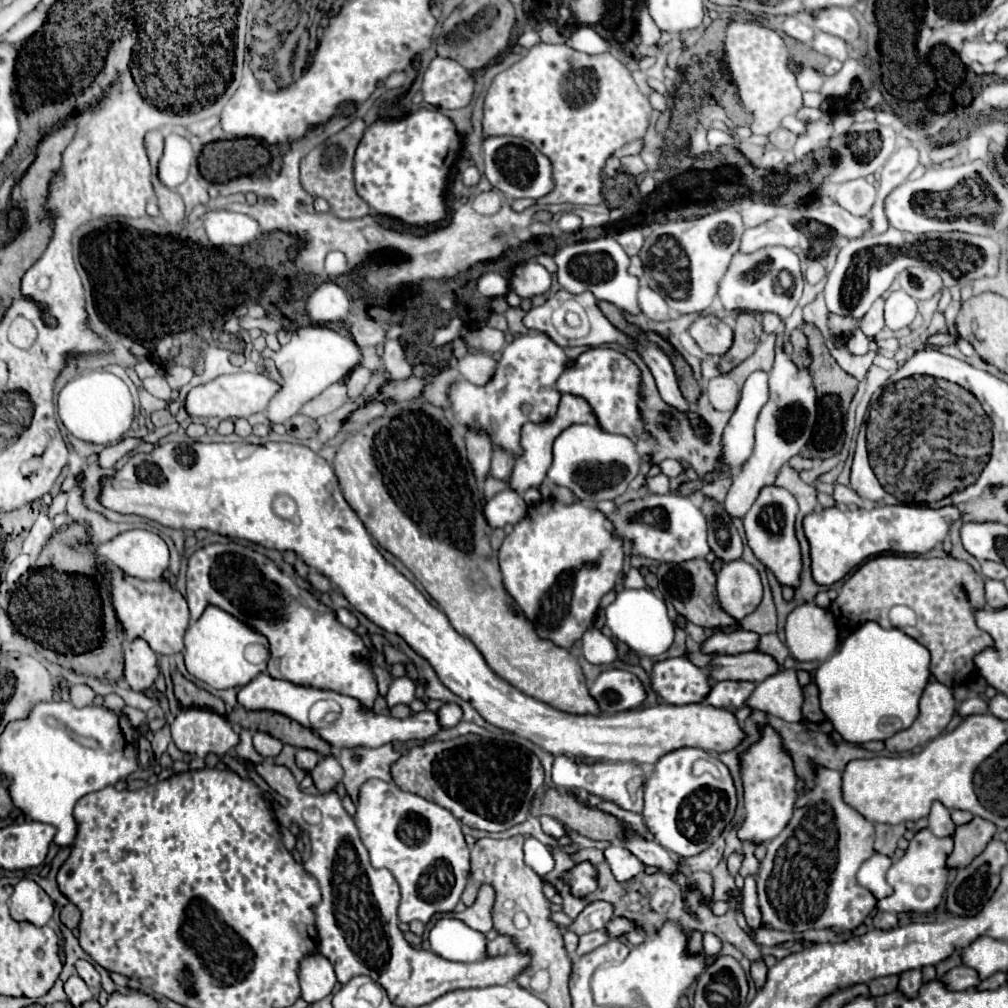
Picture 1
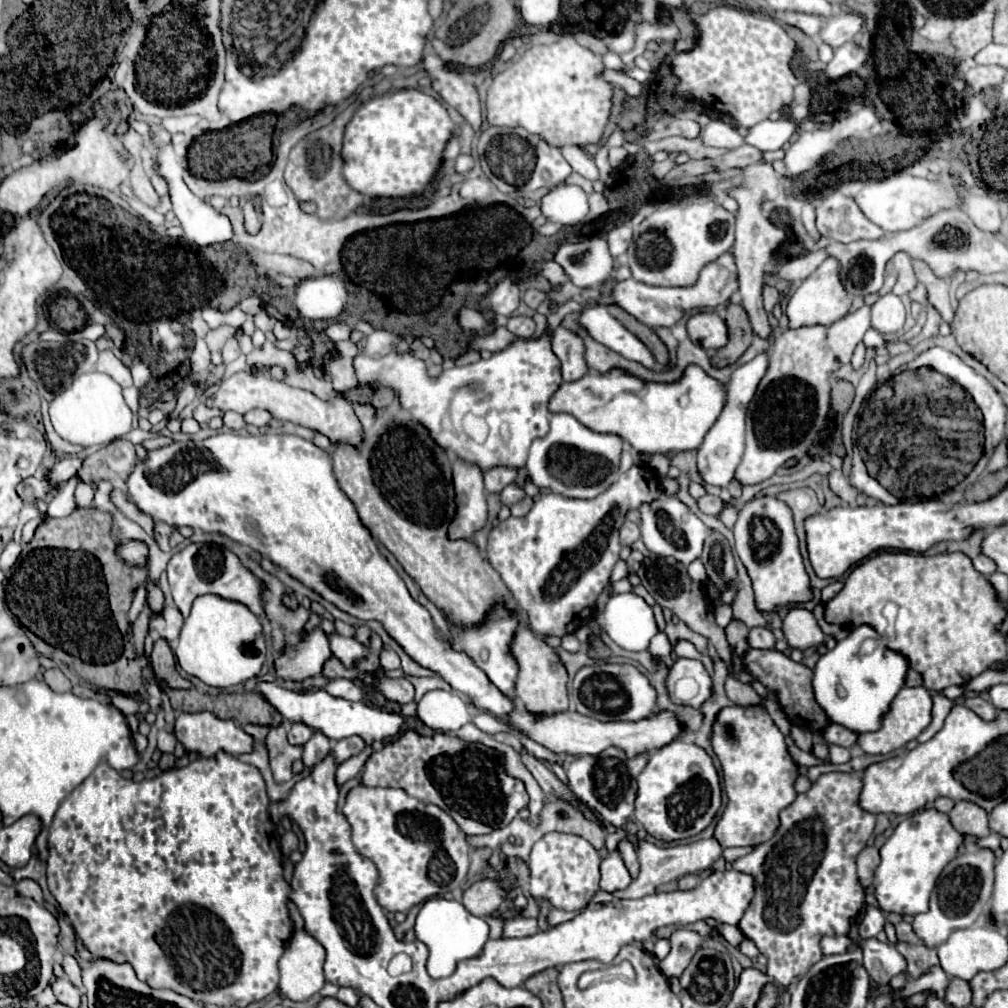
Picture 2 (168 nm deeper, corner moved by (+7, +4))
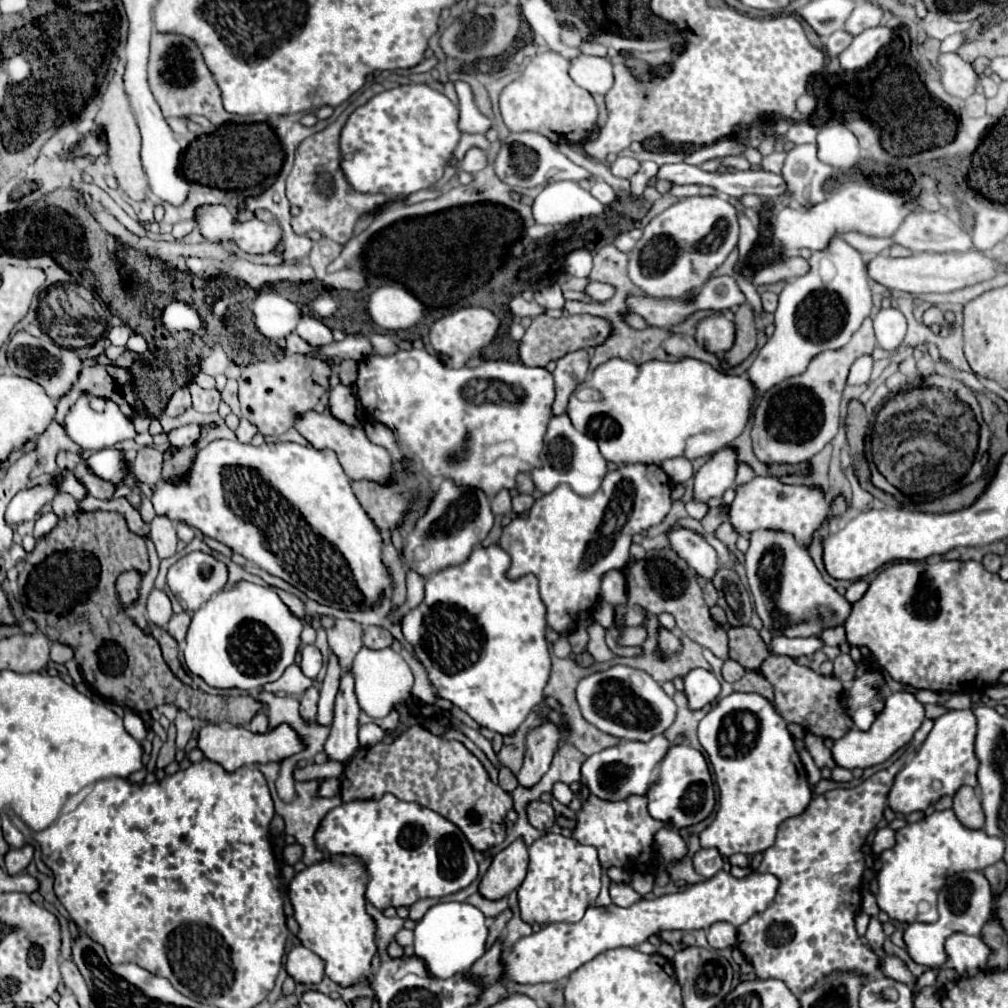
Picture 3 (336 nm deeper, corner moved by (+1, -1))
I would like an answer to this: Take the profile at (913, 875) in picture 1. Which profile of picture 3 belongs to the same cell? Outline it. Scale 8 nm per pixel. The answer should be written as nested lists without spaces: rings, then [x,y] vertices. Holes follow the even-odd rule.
[[[951,810],[933,812],[921,822],[913,822],[897,830],[897,844],[881,852],[881,870],[877,874],[875,894],[877,904],[891,916],[891,920],[907,924],[937,922],[937,892],[945,884],[945,879],[962,871],[983,870],[999,862],[1003,854],[1005,842],[1001,838],[991,838],[983,830],[965,828]],[[933,826],[943,826],[943,832],[933,832]]]

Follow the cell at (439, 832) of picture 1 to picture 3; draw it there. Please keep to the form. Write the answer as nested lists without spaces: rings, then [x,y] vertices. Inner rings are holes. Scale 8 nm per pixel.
[[[385,794],[379,800],[353,800],[341,804],[321,822],[315,840],[325,854],[355,854],[367,864],[369,884],[365,896],[377,910],[387,910],[391,906],[409,908],[421,898],[443,898],[467,888],[477,878],[475,850],[463,832],[441,814],[415,802],[403,802],[393,794]]]

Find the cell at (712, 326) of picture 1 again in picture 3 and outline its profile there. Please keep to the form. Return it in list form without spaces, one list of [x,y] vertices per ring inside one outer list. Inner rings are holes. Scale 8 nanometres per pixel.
[[[721,314],[707,316],[707,318],[703,318],[703,320],[697,324],[695,340],[697,340],[707,352],[713,352],[713,354],[727,352],[727,350],[733,346],[733,342],[735,342],[733,322],[729,322],[729,320],[727,320],[725,316],[721,316]]]

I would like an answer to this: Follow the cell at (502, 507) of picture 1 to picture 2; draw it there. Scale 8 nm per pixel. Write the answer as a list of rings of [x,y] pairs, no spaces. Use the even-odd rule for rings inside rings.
[[[507,485],[507,487],[501,491],[501,501],[503,501],[503,505],[507,505],[507,507],[519,503],[519,501],[525,499],[525,497],[527,497],[525,491],[519,489],[517,485]]]

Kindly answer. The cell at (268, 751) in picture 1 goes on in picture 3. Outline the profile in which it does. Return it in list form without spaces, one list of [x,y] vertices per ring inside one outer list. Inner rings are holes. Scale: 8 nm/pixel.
[[[259,712],[251,722],[249,722],[249,726],[247,726],[251,732],[257,732],[257,734],[261,734],[261,732],[267,732],[269,730],[269,722],[267,722],[267,716],[265,716],[265,712]]]

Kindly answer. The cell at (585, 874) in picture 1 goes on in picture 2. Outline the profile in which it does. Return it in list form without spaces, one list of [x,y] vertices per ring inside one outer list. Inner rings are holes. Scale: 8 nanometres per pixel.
[[[547,833],[533,847],[529,855],[529,895],[541,903],[549,901],[551,907],[563,911],[579,911],[599,889],[599,853],[579,835]]]

